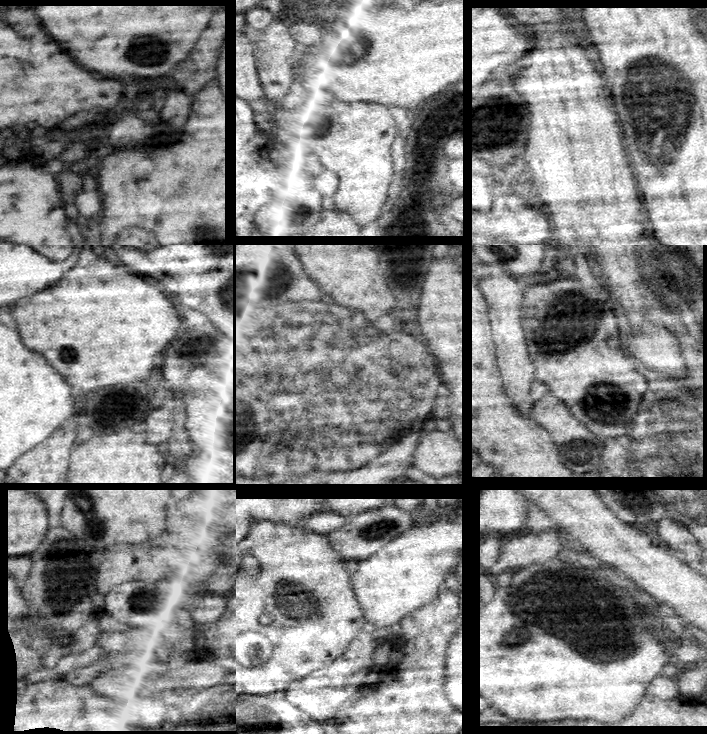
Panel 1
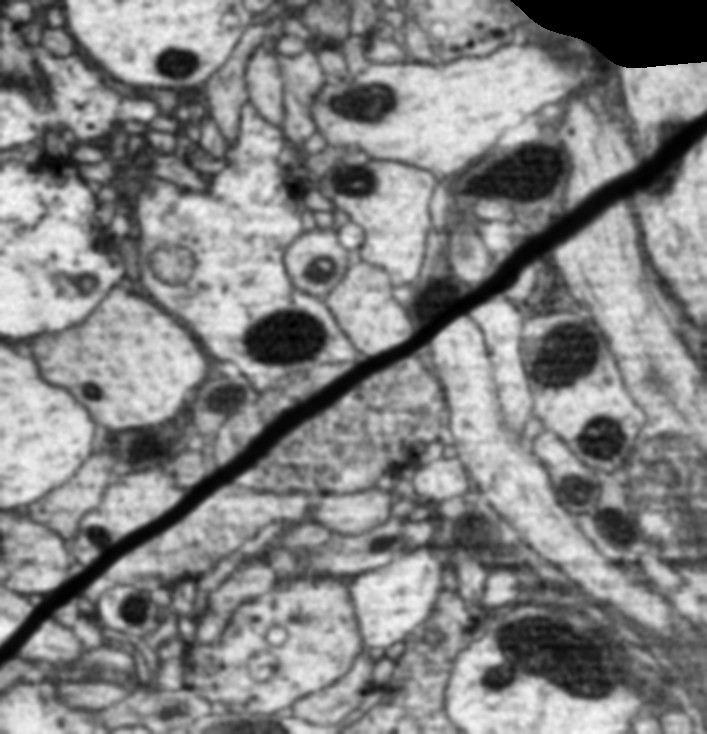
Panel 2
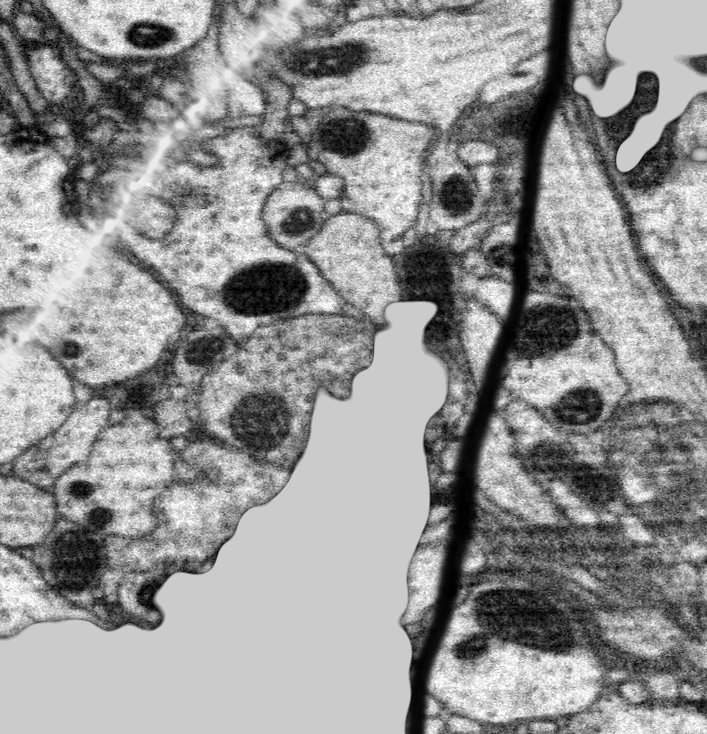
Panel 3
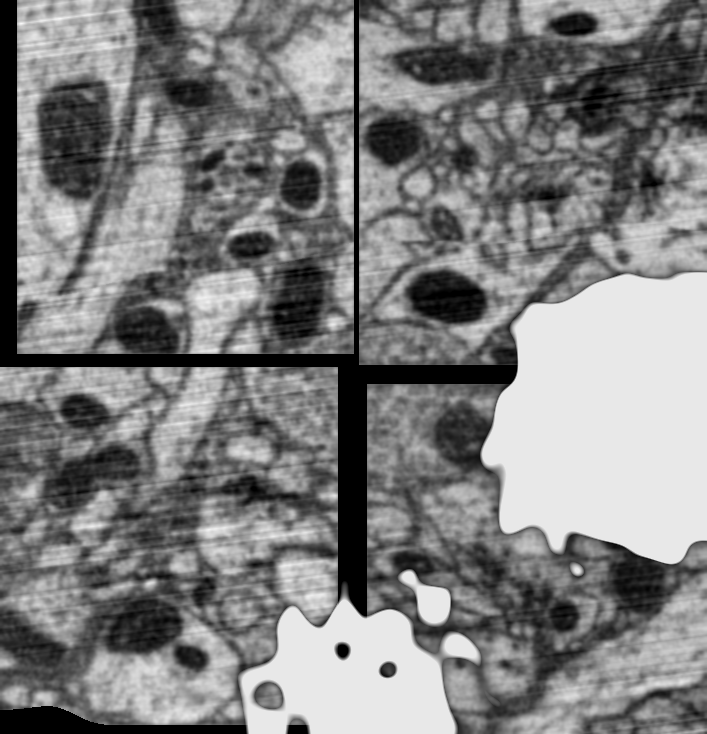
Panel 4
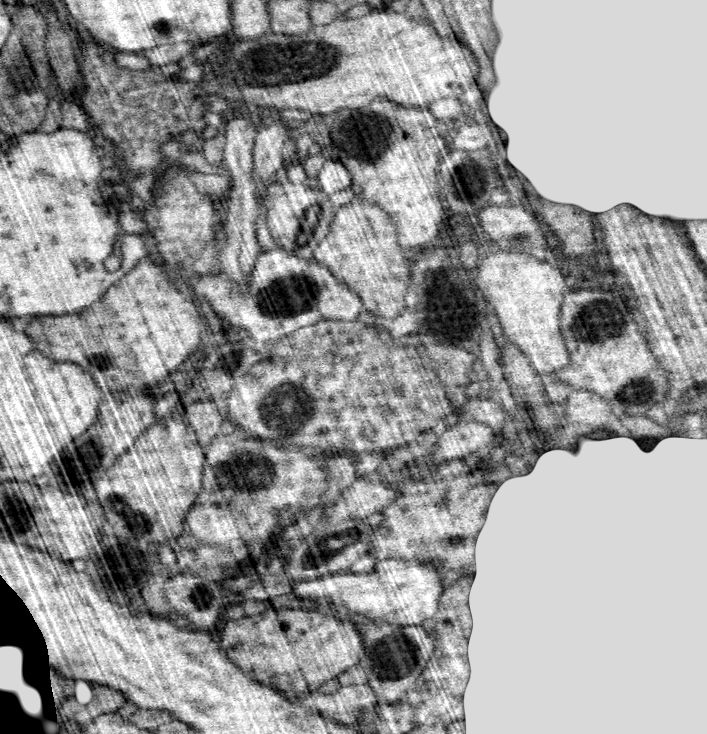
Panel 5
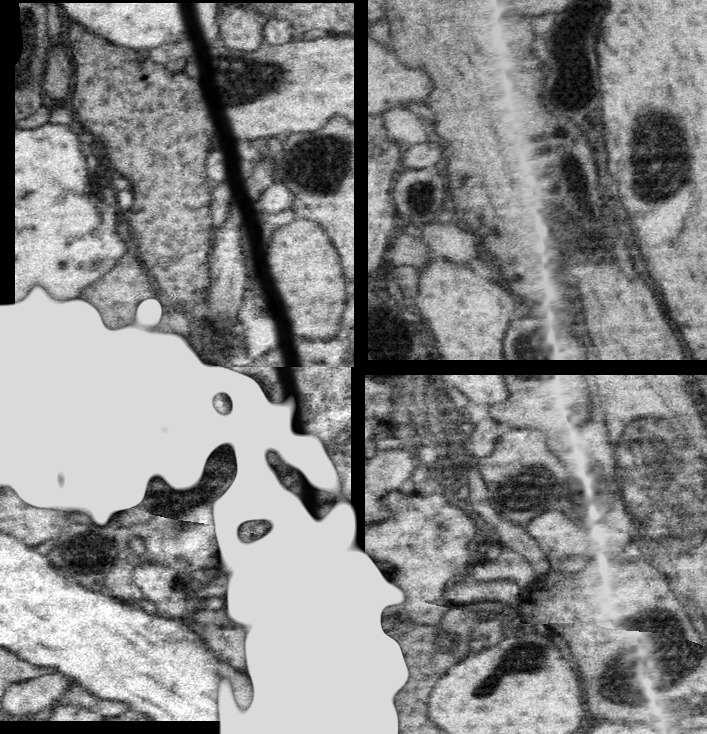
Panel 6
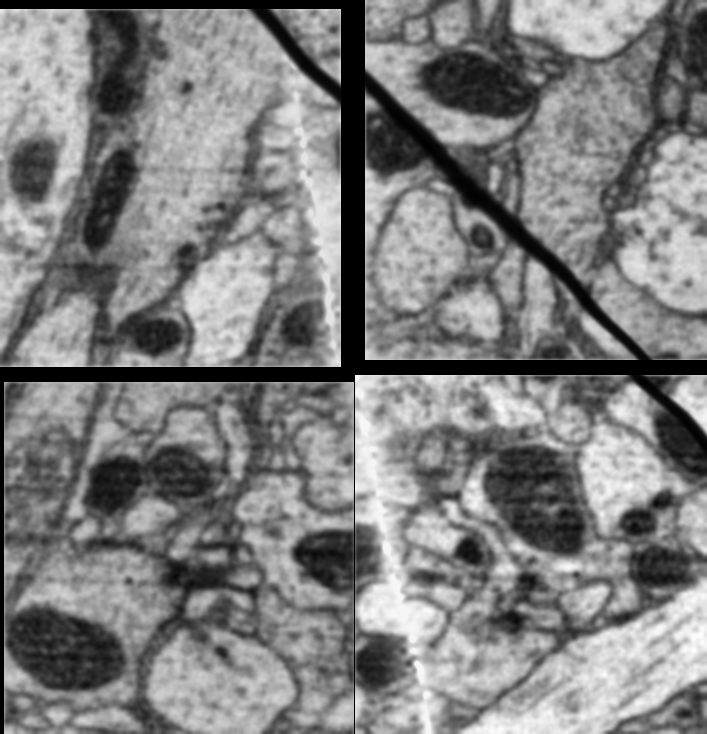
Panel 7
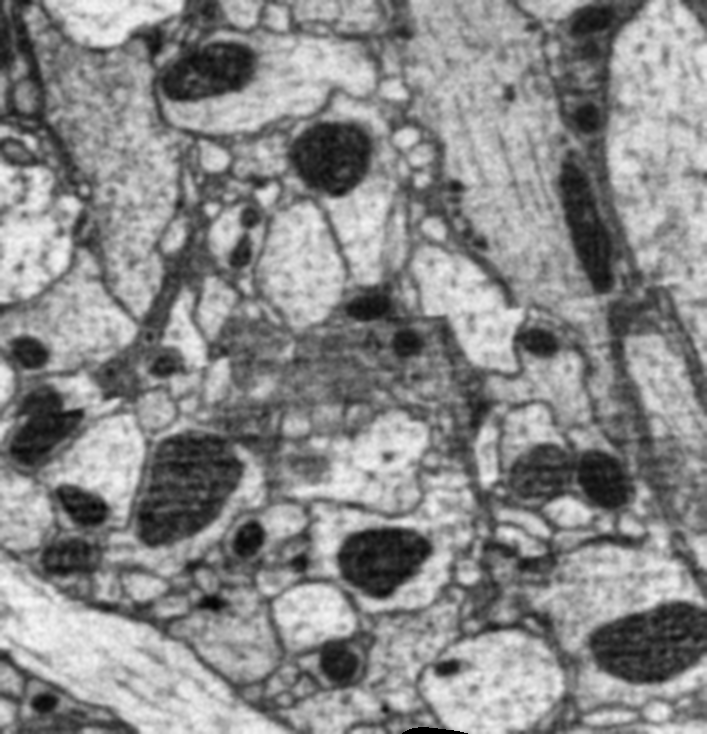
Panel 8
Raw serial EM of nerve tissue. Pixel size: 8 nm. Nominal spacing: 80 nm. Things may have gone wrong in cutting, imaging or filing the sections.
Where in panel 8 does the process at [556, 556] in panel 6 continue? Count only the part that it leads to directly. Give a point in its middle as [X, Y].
[566, 511]

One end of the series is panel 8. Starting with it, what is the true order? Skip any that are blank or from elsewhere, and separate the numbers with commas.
8, 7, 6, 5, 4, 3, 2, 1

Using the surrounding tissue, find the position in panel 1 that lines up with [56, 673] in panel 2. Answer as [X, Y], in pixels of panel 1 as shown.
[67, 670]

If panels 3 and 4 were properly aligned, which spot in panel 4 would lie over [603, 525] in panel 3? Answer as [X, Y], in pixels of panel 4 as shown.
[59, 530]

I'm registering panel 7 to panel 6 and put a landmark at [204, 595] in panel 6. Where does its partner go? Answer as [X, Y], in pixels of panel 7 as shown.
[543, 617]

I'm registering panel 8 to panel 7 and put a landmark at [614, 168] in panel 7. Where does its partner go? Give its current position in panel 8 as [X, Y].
[82, 156]

